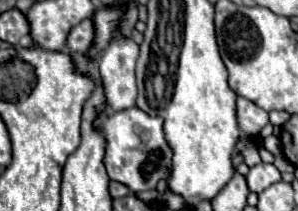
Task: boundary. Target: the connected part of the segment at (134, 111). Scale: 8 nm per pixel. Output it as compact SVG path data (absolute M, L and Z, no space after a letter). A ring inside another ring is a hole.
M139 107L117 111L117 113L111 113L103 123L103 135L107 137L107 153L103 157L103 163L109 179L127 185L131 191L147 191L147 189L155 189L157 183L167 177L171 151L163 137L161 117L149 117ZM155 153L161 153L161 159L157 165L149 161L149 157Z

